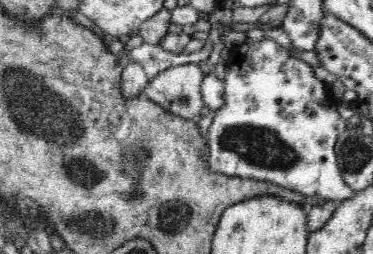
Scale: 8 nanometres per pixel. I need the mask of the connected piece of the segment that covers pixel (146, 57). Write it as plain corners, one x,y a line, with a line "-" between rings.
207,41
206,45
198,52
191,54
169,52
158,45
151,45
144,42
142,45
135,47
130,54
131,63
140,63
147,73
149,81
153,80
161,71
169,67
195,63
210,59
210,55
205,55
213,47

